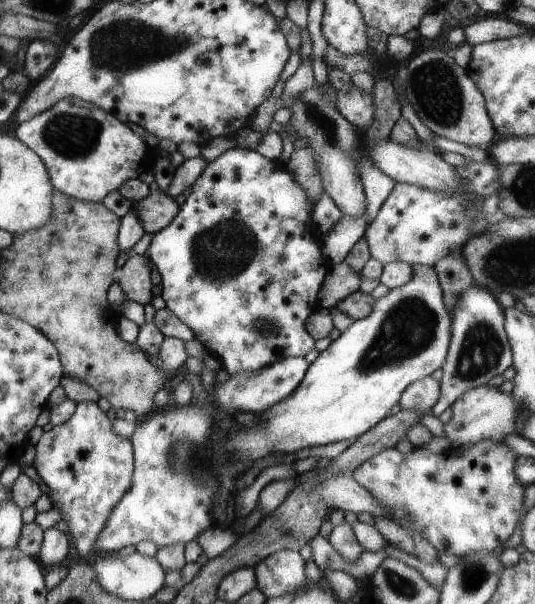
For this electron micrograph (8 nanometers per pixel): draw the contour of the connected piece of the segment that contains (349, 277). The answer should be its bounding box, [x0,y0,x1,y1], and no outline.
[319,262,361,308]

